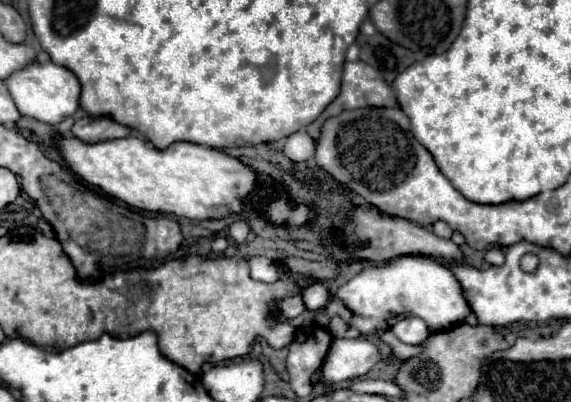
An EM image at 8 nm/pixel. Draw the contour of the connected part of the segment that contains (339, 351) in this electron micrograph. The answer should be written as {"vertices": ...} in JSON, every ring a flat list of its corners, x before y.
{"vertices":[[333,339,321,367,321,381,337,385,365,375,379,359,379,351,367,339]]}

